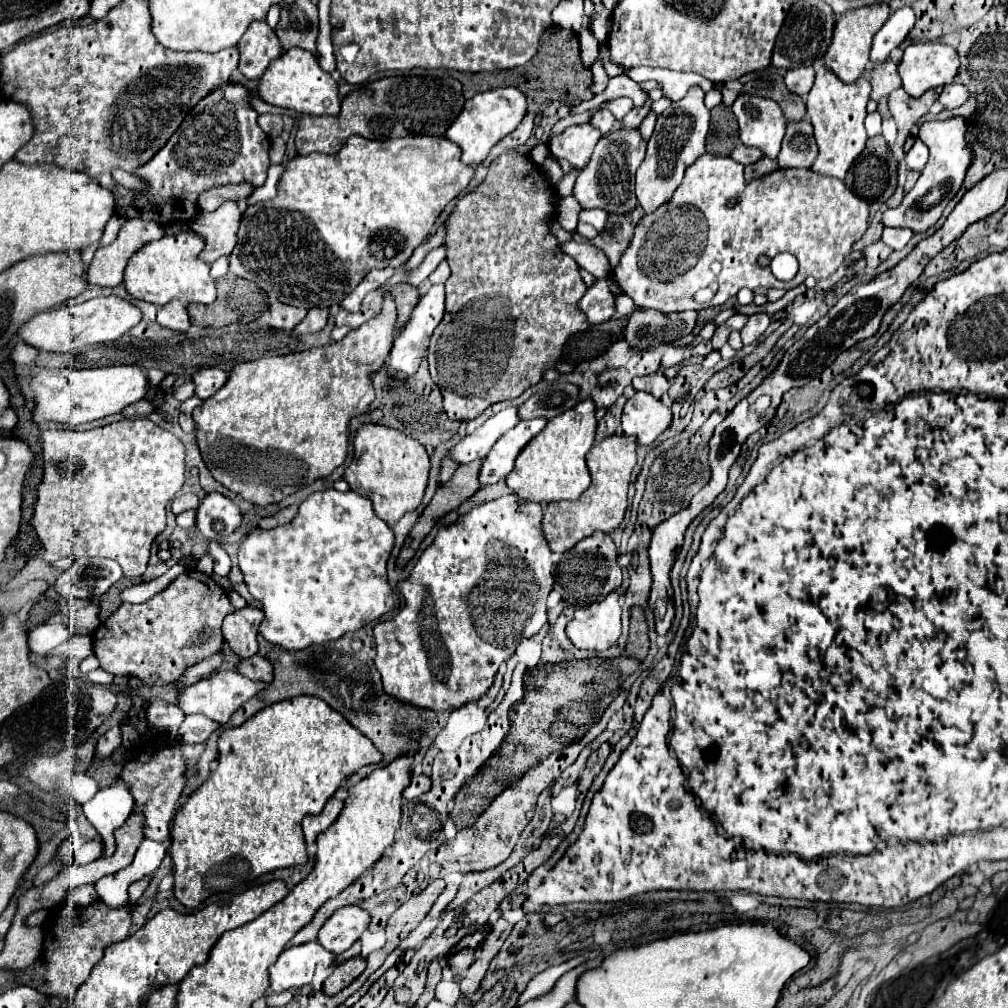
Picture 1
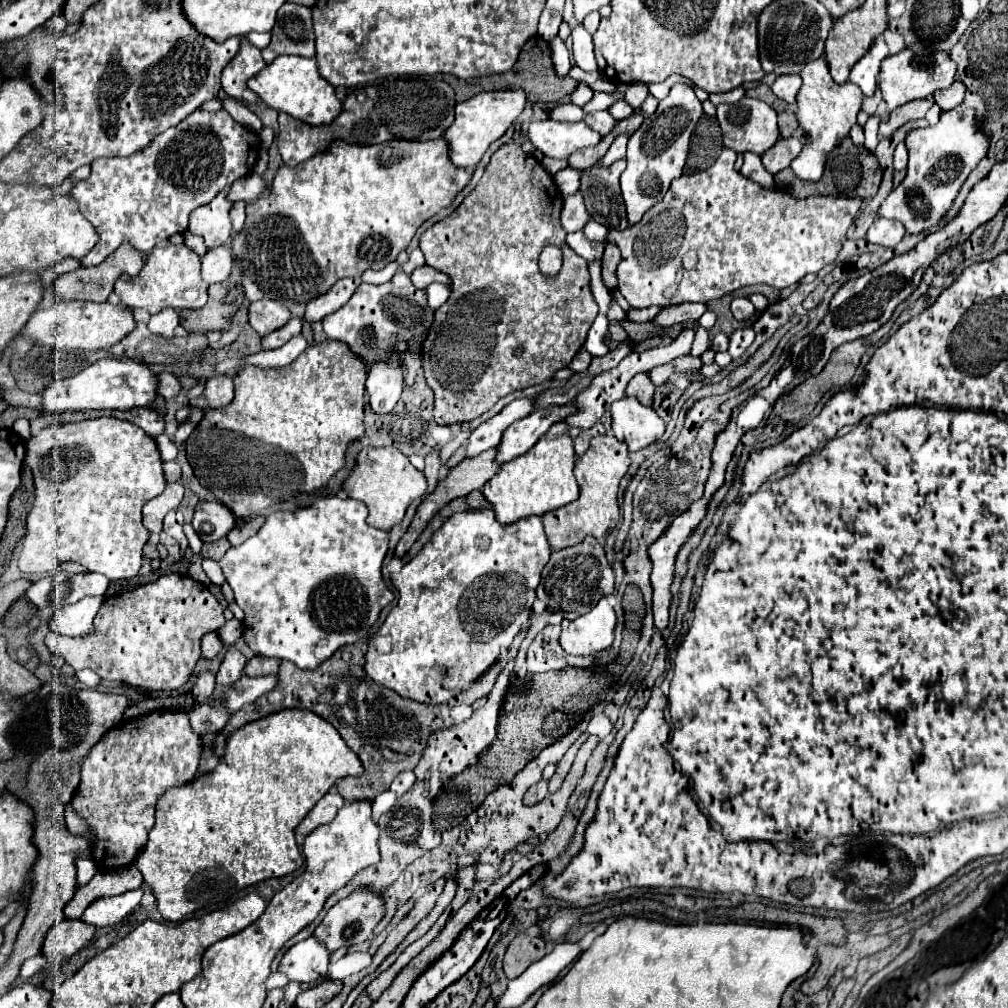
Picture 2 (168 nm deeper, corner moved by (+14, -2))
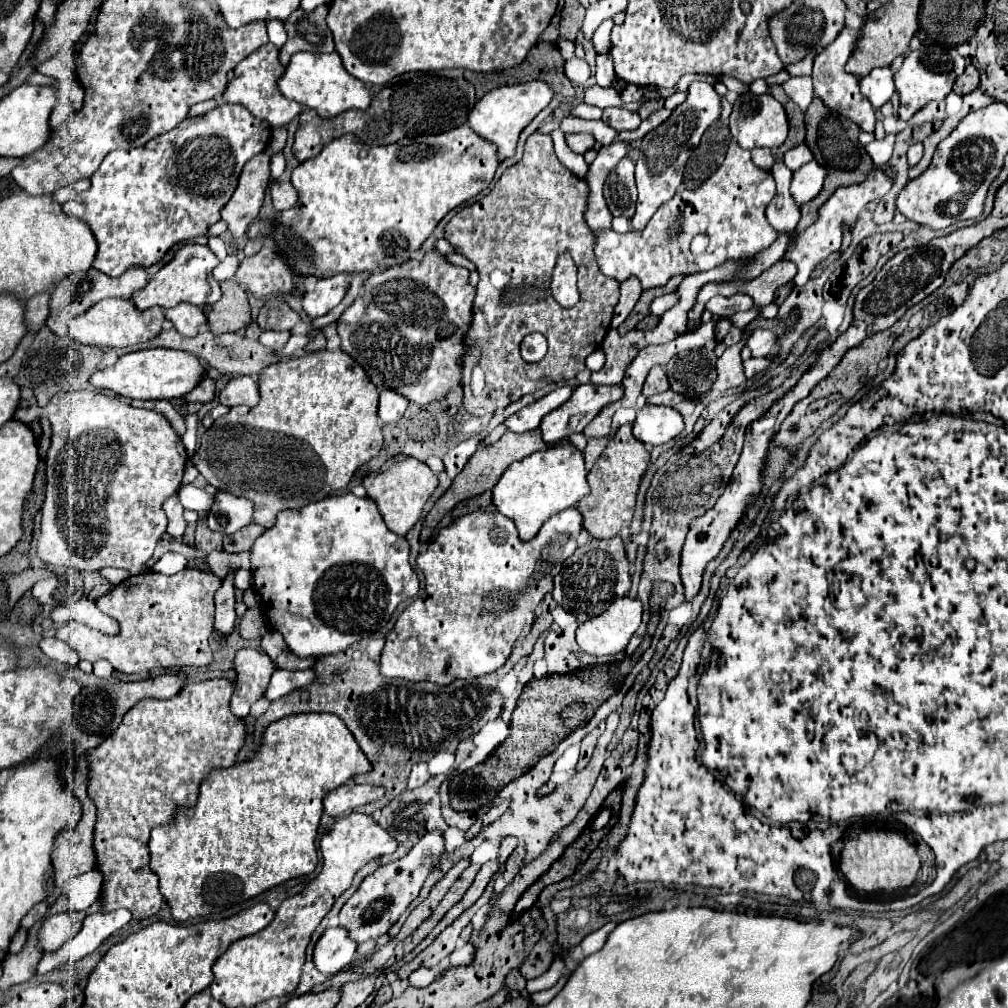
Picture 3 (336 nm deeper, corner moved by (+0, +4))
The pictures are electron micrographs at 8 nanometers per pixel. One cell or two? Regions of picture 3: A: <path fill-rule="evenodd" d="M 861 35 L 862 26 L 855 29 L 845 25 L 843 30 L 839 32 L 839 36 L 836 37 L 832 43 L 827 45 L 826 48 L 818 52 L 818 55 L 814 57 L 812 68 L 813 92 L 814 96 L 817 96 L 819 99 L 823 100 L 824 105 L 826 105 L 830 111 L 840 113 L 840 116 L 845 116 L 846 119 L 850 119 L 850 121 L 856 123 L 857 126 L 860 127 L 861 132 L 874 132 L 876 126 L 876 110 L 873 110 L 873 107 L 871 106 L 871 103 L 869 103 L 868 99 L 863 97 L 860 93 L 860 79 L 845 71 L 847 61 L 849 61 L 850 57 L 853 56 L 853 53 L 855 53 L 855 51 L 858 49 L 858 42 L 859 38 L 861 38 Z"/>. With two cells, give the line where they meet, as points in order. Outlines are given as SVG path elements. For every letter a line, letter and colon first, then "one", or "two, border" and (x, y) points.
A: one

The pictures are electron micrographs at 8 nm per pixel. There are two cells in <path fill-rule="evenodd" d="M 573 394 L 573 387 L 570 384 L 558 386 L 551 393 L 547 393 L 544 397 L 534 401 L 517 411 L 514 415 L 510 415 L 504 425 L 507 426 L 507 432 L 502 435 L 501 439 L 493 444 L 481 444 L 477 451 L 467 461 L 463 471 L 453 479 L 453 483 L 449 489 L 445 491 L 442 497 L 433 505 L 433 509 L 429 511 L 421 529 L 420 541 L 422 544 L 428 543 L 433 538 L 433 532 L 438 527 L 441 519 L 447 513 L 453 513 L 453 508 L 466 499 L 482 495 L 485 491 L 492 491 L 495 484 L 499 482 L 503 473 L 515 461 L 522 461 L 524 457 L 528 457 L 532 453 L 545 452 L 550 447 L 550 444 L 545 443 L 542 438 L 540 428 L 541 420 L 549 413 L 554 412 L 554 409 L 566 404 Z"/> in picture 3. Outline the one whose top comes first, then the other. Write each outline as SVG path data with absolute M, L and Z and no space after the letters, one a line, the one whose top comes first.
M570 384L558 386L551 393L547 393L544 397L534 401L517 411L514 415L510 415L504 425L508 431L514 433L525 433L540 428L541 420L554 409L566 404L573 394L573 387Z
M541 428L533 431L526 431L525 433L514 433L508 431L502 435L501 439L493 444L481 444L478 446L477 451L467 461L463 471L453 479L453 483L449 489L445 491L442 497L433 505L433 509L429 511L421 529L420 541L422 544L428 543L433 538L433 532L438 527L441 519L447 513L453 513L453 508L466 499L482 495L485 491L492 491L495 484L499 482L503 473L515 461L522 461L524 457L528 457L532 453L545 452L550 447L550 444L545 443L542 438Z

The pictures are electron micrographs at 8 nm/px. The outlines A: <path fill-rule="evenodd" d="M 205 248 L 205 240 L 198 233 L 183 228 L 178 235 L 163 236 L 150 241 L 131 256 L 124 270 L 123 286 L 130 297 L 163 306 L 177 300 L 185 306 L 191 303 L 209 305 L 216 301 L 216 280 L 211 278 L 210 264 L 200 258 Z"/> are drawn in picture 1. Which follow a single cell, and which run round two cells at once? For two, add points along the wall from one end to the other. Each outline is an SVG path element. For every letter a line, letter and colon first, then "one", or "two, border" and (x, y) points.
A: one

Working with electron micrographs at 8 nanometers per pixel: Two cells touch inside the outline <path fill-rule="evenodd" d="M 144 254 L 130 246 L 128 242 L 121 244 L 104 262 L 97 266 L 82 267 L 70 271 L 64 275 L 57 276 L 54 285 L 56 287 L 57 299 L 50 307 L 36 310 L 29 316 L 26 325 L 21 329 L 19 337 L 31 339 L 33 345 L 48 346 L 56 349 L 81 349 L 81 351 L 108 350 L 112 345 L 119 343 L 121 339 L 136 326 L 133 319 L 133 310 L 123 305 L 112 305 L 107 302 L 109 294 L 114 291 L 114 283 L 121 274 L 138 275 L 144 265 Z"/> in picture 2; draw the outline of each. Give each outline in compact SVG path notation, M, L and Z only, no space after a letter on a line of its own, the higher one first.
M128 242L121 244L104 262L97 266L82 267L57 276L54 285L56 296L60 300L83 300L95 303L107 302L109 294L114 291L114 283L121 274L138 275L144 265L144 254L130 246Z
M56 299L50 307L36 310L29 316L19 337L31 339L34 346L81 349L81 351L108 350L133 331L136 326L133 317L133 310L125 304L112 305L108 302Z

